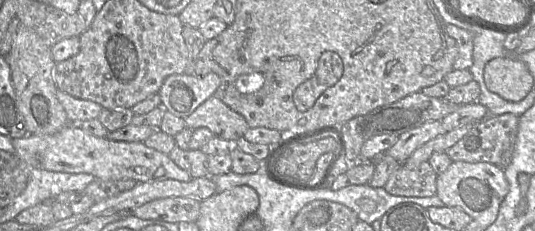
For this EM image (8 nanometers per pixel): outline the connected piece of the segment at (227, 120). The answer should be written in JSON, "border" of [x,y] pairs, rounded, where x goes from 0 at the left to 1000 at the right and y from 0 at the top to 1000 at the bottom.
{"border":[[[396,416],[346,519],[348,550],[389,554],[402,589],[437,623],[467,554],[458,511],[411,429]]]}

